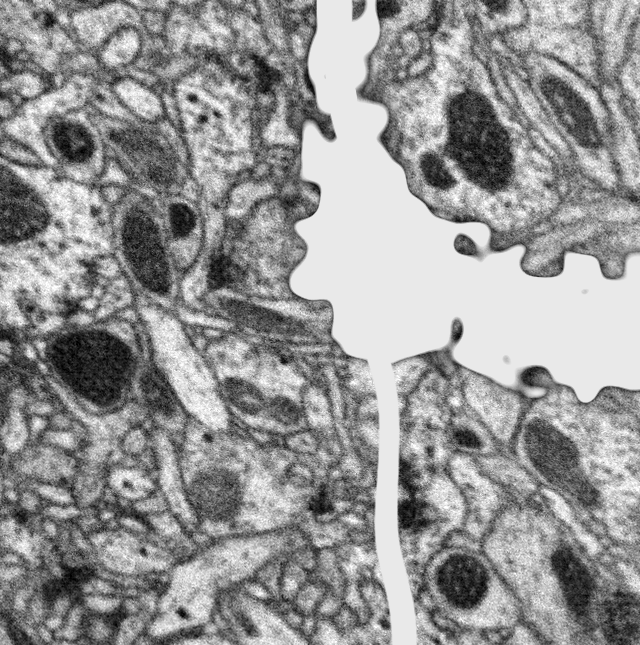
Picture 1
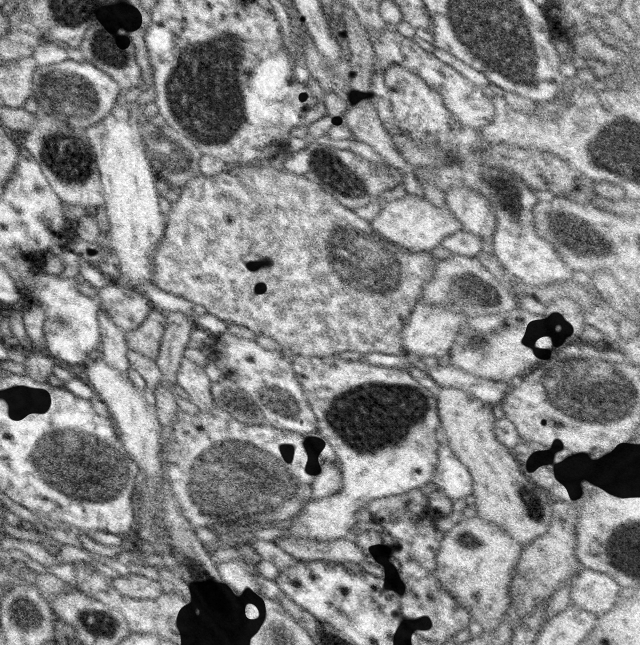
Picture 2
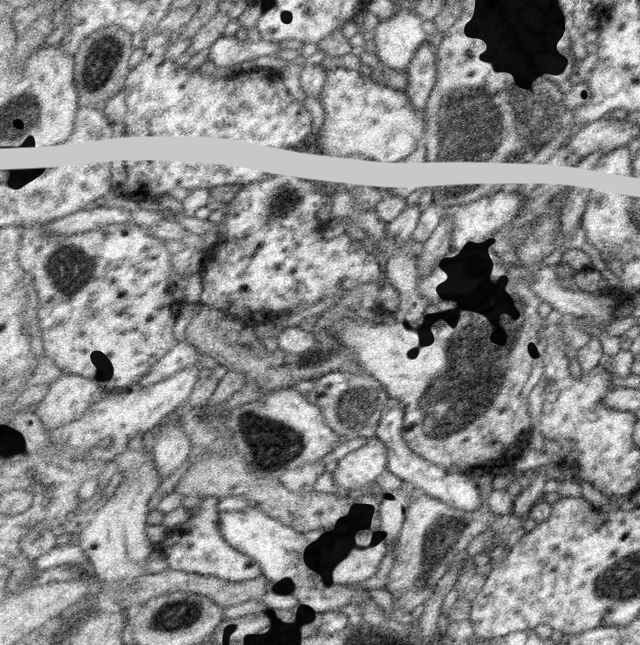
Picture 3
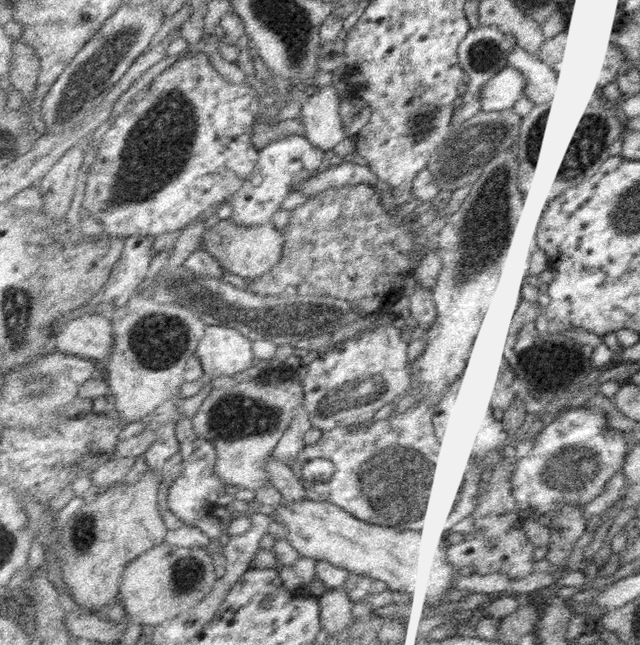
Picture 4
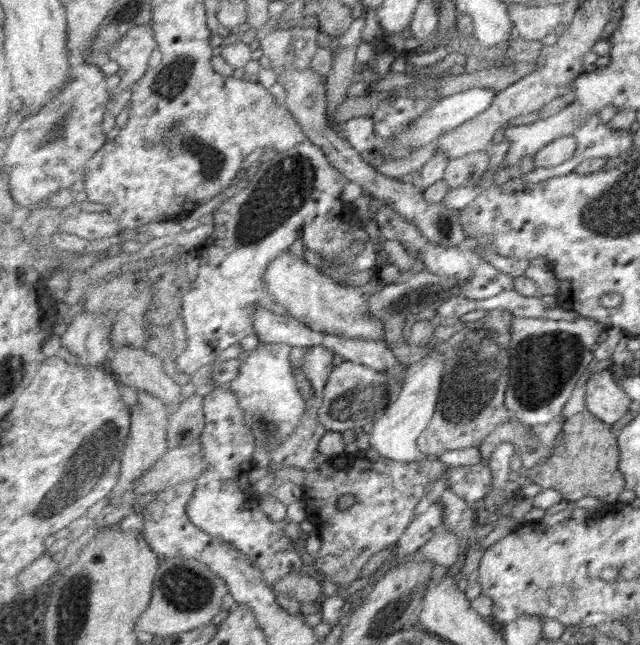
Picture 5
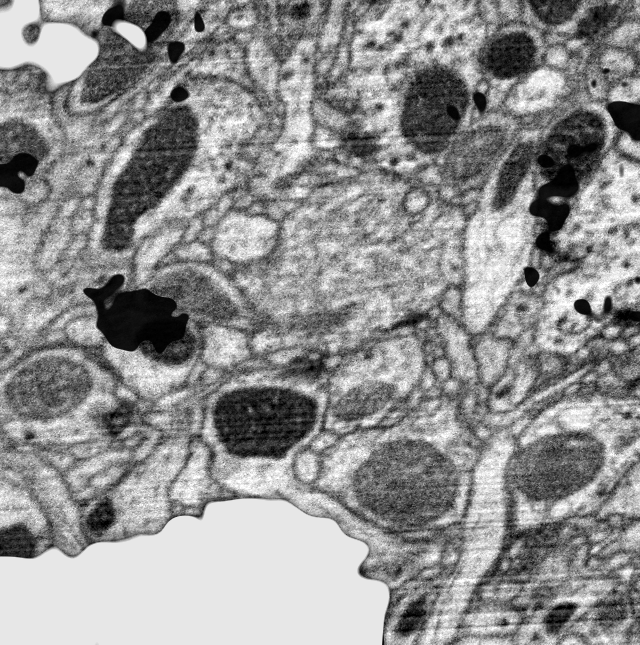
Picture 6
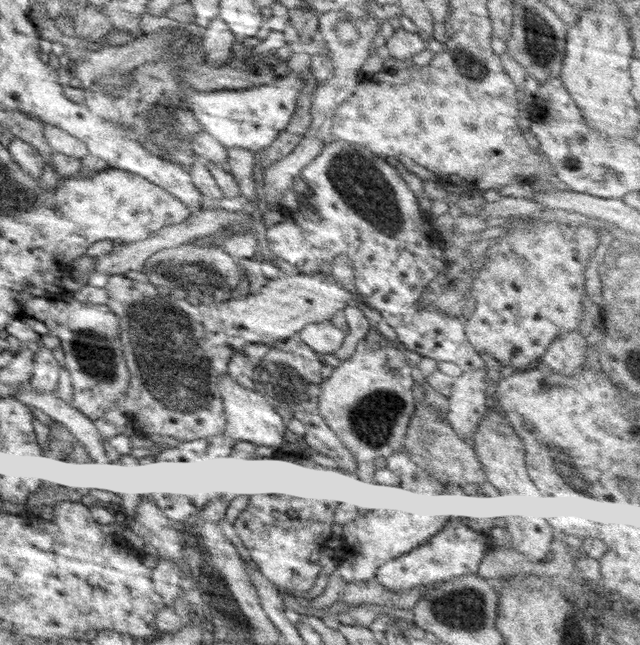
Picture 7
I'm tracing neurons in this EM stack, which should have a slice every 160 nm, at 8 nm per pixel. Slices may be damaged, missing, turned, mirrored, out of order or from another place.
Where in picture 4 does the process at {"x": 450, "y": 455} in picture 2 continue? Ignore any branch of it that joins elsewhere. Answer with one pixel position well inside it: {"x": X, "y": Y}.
{"x": 195, "y": 494}

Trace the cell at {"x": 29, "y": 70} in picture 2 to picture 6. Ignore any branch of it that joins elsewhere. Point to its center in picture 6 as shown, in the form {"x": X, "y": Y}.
{"x": 624, "y": 93}

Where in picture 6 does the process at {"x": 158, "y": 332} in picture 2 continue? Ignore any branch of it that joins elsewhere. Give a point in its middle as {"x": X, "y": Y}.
{"x": 492, "y": 354}

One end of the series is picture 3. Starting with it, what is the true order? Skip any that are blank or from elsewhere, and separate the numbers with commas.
3, 7, 5, 1, 4, 6, 2

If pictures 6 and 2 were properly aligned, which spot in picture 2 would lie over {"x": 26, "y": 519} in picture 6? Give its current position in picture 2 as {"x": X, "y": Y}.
{"x": 613, "y": 519}

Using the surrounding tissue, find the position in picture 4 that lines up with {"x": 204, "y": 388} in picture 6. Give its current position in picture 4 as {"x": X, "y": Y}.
{"x": 191, "y": 385}

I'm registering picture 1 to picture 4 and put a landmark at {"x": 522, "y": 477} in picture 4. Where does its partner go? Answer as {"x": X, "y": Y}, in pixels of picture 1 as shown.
{"x": 123, "y": 474}

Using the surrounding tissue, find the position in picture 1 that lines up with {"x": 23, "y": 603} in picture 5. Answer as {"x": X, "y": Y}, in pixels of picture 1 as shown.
{"x": 633, "y": 601}

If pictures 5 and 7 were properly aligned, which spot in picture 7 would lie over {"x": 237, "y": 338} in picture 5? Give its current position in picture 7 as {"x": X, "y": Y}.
{"x": 403, "y": 331}

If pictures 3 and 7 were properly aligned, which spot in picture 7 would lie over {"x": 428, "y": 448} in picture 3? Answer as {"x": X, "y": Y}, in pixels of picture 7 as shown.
{"x": 212, "y": 422}

